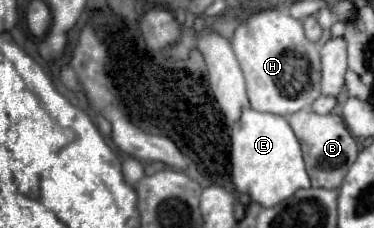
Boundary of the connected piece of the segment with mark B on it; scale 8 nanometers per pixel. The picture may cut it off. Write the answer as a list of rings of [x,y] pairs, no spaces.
[[[298,111],[288,119],[294,135],[298,137],[306,161],[306,171],[310,175],[312,187],[324,187],[324,189],[338,189],[340,183],[344,181],[344,175],[348,173],[348,167],[356,161],[358,155],[358,145],[350,131],[344,125],[344,119],[340,115],[328,113],[328,115],[318,115],[314,111]]]

